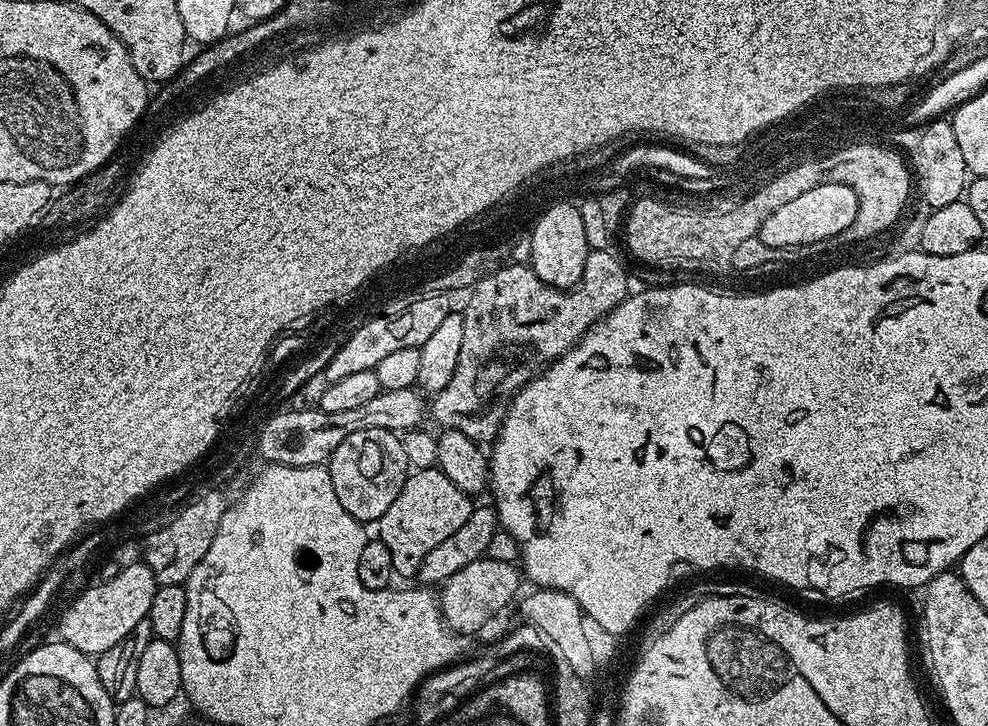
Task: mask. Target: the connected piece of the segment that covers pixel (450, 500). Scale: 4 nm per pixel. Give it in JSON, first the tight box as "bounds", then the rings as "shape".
{"bounds":[378,468,473,577],"shape":[[[439,468],[409,471],[404,477],[398,498],[390,502],[390,510],[386,510],[378,522],[378,539],[386,546],[386,550],[390,550],[396,576],[415,577],[426,554],[461,529],[462,524],[470,518],[473,507],[473,497],[458,490],[458,486],[454,486],[454,482],[450,482],[450,478],[446,478]]]}

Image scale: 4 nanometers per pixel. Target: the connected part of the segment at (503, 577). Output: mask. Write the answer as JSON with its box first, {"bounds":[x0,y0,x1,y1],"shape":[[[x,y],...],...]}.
{"bounds":[438,558,522,637],"shape":[[[489,558],[470,562],[462,570],[443,582],[438,592],[440,611],[449,629],[459,632],[461,636],[471,637],[471,632],[484,628],[512,599],[520,588],[522,572],[510,561],[494,561]]]}

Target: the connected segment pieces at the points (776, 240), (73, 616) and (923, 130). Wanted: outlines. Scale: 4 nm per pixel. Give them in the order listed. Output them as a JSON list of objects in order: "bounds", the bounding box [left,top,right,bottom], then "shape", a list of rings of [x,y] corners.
[{"bounds":[758,184,858,248],"shape":[[[823,184],[814,186],[814,190],[806,190],[806,194],[794,198],[794,202],[786,202],[786,206],[778,206],[778,210],[762,222],[758,235],[771,248],[797,248],[848,232],[856,224],[857,214],[858,194],[854,194],[850,186]]]},{"bounds":[58,562,157,658],"shape":[[[143,562],[114,573],[101,584],[90,585],[60,616],[58,633],[63,643],[93,658],[110,650],[110,646],[118,646],[118,642],[122,642],[122,638],[126,638],[126,634],[130,634],[138,622],[147,620],[157,587],[150,566]]]},{"bounds":[899,119,970,209],"shape":[[[951,119],[932,120],[928,124],[919,124],[913,128],[904,126],[899,129],[899,134],[905,148],[909,149],[908,162],[914,164],[914,174],[921,176],[922,190],[918,194],[919,199],[924,199],[929,209],[950,206],[965,195],[966,181],[970,173],[962,159],[962,150],[958,147],[958,137],[954,134]]]}]

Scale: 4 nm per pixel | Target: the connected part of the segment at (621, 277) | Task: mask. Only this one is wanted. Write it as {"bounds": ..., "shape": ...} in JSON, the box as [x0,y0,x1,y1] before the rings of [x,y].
{"bounds":[431,250,629,442],"shape":[[[608,250],[589,251],[582,278],[573,288],[550,286],[542,282],[542,278],[538,278],[538,274],[534,274],[527,263],[511,262],[473,285],[466,296],[468,305],[462,308],[462,351],[458,354],[458,366],[454,366],[454,378],[450,378],[450,386],[446,386],[431,401],[432,416],[441,424],[441,429],[453,428],[477,442],[495,441],[512,397],[519,392],[520,387],[571,350],[593,324],[597,324],[611,308],[618,306],[629,295],[628,276],[610,253]]]}

